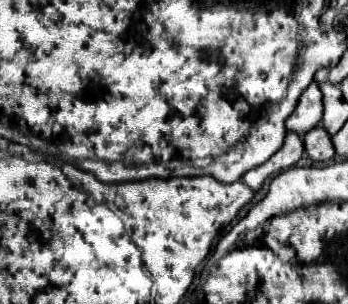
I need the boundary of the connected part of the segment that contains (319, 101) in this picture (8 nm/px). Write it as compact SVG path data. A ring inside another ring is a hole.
M313 81L303 91L295 111L287 119L287 131L295 131L295 133L299 133L303 137L309 129L319 125L321 115L323 115L323 95L321 95L319 83Z

